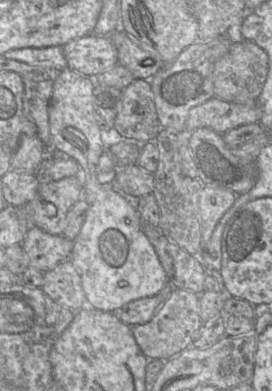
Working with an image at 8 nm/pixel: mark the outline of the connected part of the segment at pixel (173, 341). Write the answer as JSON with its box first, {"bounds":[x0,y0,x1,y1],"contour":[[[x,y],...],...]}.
{"bounds":[131,288,202,360],"contour":[[[174,288],[150,321],[131,326],[140,350],[149,360],[167,360],[191,346],[202,324],[199,295],[186,289]]]}

